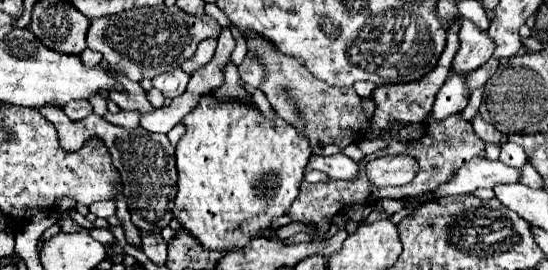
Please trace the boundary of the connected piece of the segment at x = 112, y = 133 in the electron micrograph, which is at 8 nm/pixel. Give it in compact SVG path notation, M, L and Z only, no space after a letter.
M35 107L47 121L55 123L59 135L61 135L61 145L67 151L75 151L81 147L81 143L89 135L97 135L105 141L105 145L111 151L113 163L121 173L123 179L123 195L131 213L131 221L139 227L141 237L145 233L161 231L169 221L173 219L173 201L177 195L177 163L175 163L175 147L169 143L165 133L151 133L143 127L135 129L125 129L119 125L109 123L105 117L91 113L85 117L81 123L69 121L65 111L61 107Z

